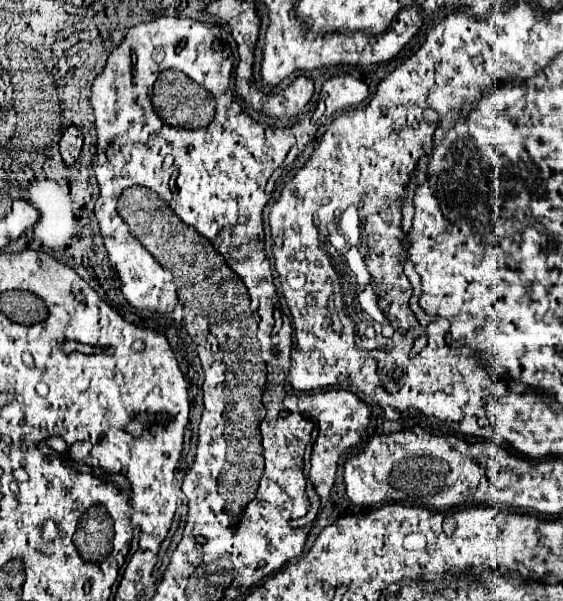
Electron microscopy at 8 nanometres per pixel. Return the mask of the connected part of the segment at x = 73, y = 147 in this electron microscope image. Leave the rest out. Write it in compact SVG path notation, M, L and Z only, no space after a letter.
M68 126L60 138L60 154L68 166L76 162L82 148L82 134L76 126Z

